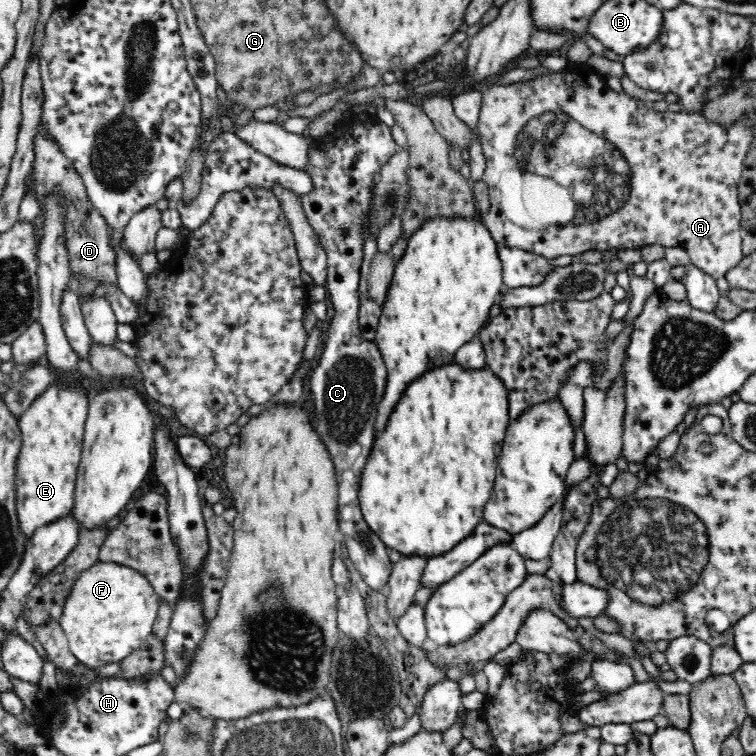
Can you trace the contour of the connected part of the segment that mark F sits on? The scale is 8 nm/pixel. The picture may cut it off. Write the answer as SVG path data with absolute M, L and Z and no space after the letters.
M97 562L90 567L90 570L84 570L84 574L76 580L58 619L67 636L70 652L84 666L95 669L121 662L146 644L146 638L151 634L159 606L160 601L154 589L137 570L114 562Z

